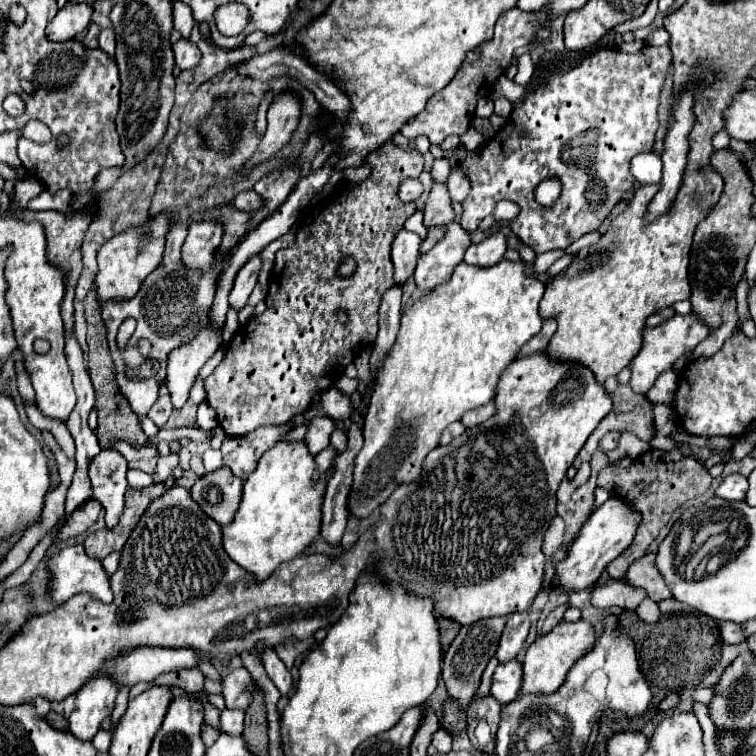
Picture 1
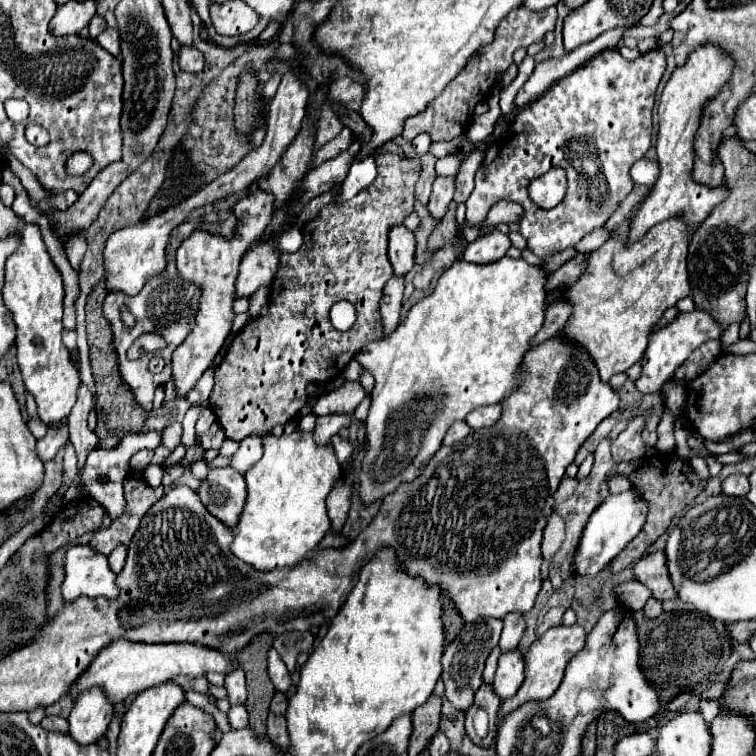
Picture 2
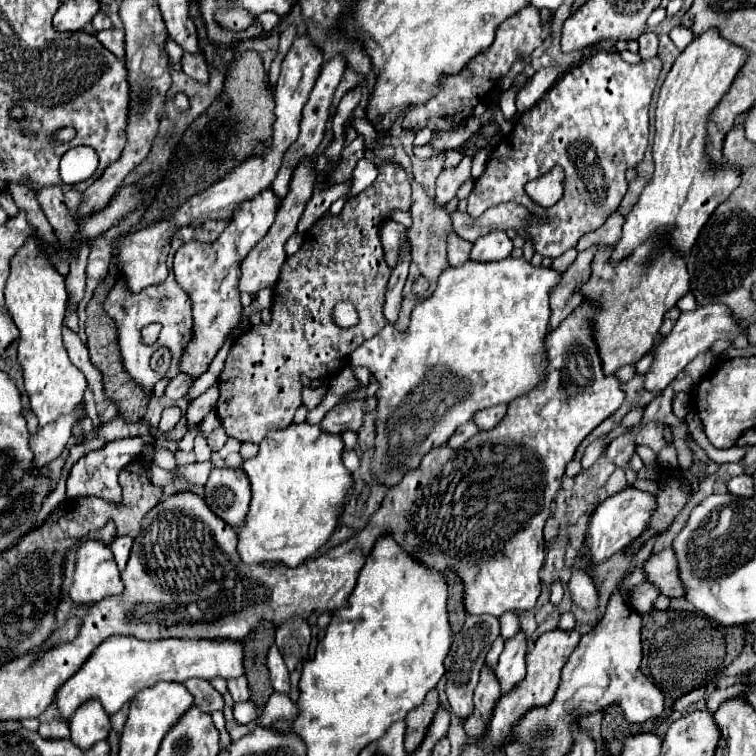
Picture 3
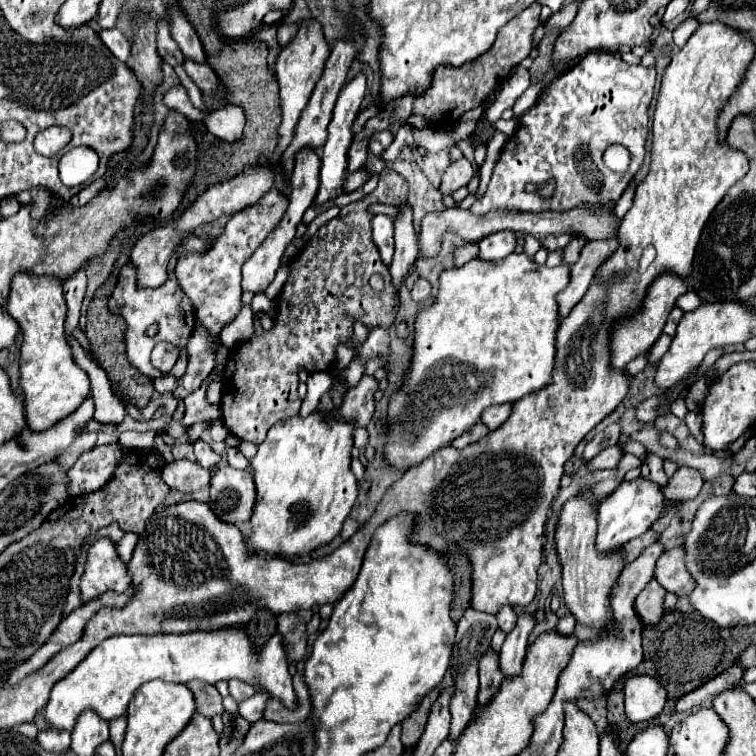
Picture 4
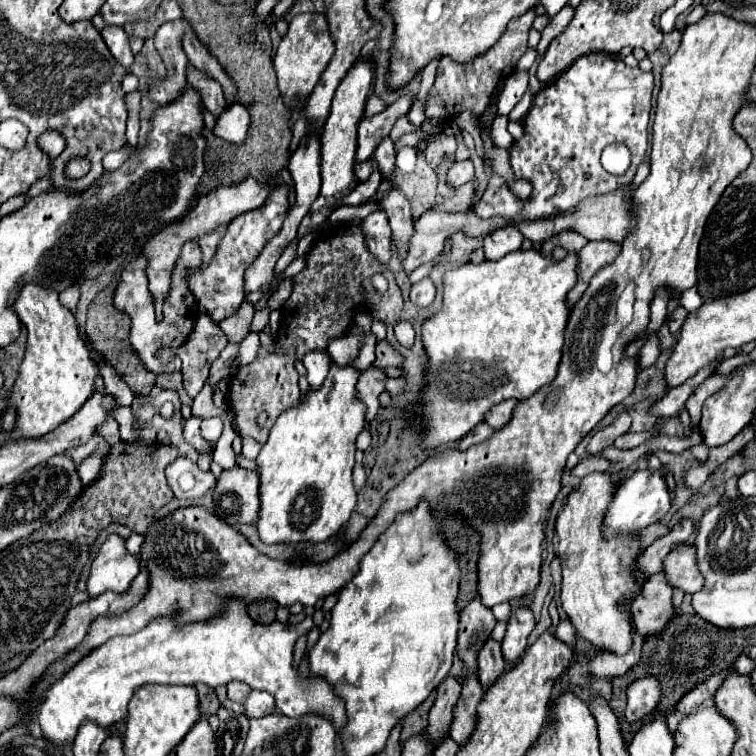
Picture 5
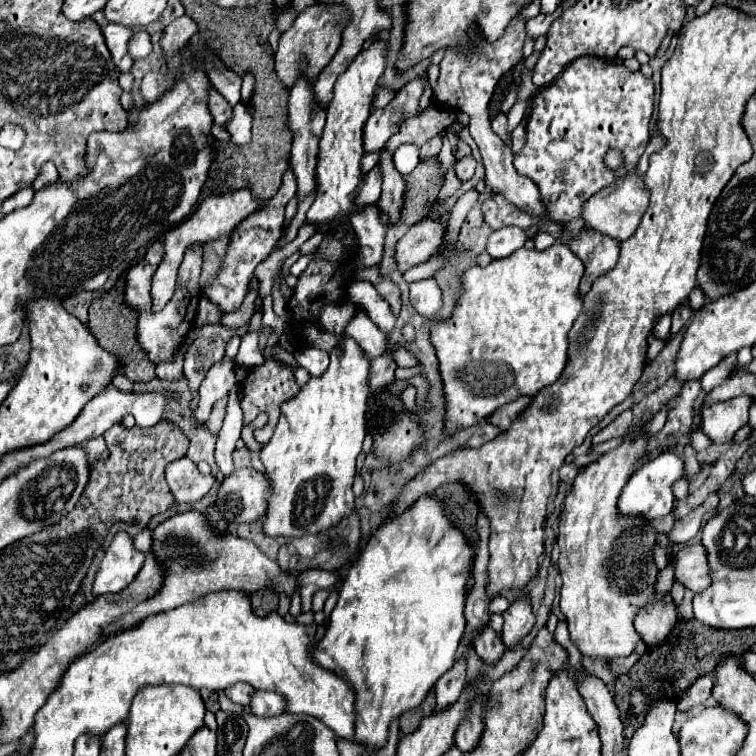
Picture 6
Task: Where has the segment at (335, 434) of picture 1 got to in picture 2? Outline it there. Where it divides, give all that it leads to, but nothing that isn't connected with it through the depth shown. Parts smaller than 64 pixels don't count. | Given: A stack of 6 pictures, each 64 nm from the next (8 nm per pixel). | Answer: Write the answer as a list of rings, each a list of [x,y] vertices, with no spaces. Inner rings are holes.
[[[339,434],[332,437],[331,444],[334,447],[339,464],[345,463],[354,450],[352,444],[347,439],[341,438]]]

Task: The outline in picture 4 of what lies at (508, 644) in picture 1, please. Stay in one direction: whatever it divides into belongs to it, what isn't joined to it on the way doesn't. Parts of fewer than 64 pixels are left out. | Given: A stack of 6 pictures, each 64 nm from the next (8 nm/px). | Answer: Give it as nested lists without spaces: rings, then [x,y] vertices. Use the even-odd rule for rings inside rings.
[[[504,606],[504,610],[500,610],[500,614],[498,614],[496,618],[498,618],[498,622],[500,622],[502,632],[508,634],[508,632],[514,630],[514,626],[516,626],[516,618],[518,618],[518,616],[514,614],[514,610],[512,610],[510,606]]]

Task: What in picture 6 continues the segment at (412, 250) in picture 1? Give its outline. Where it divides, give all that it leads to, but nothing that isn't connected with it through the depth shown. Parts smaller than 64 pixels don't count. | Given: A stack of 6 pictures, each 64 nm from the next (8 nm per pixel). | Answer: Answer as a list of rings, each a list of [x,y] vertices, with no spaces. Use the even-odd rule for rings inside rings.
[[[364,206],[358,214],[350,214],[348,222],[358,236],[362,252],[355,258],[356,265],[359,268],[367,268],[378,264],[384,256],[386,236],[386,224],[380,220],[380,210],[376,206]]]

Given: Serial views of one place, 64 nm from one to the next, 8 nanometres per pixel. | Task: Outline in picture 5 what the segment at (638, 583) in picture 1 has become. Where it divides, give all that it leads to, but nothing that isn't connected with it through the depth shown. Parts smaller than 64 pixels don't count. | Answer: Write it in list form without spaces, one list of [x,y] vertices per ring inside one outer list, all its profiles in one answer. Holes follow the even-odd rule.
[[[682,544],[670,550],[664,558],[664,576],[672,588],[680,588],[682,592],[694,594],[702,586],[700,572],[696,570],[696,554],[692,544]]]

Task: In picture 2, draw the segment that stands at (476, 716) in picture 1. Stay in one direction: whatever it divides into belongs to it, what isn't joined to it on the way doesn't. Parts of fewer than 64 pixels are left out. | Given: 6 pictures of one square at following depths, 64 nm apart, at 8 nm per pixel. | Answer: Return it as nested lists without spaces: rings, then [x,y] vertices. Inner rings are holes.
[[[482,684],[480,690],[476,692],[476,696],[474,696],[474,704],[466,710],[466,734],[468,734],[468,738],[470,738],[474,744],[478,744],[478,746],[482,746],[482,748],[494,746],[496,728],[498,728],[498,710],[500,710],[500,704],[502,704],[502,700],[496,698],[492,686]],[[478,710],[486,710],[486,714],[488,714],[488,718],[490,718],[490,732],[488,732],[488,738],[484,738],[484,740],[480,740],[480,738],[476,736],[474,724],[472,724],[472,722],[474,722],[474,714],[476,714]]]

